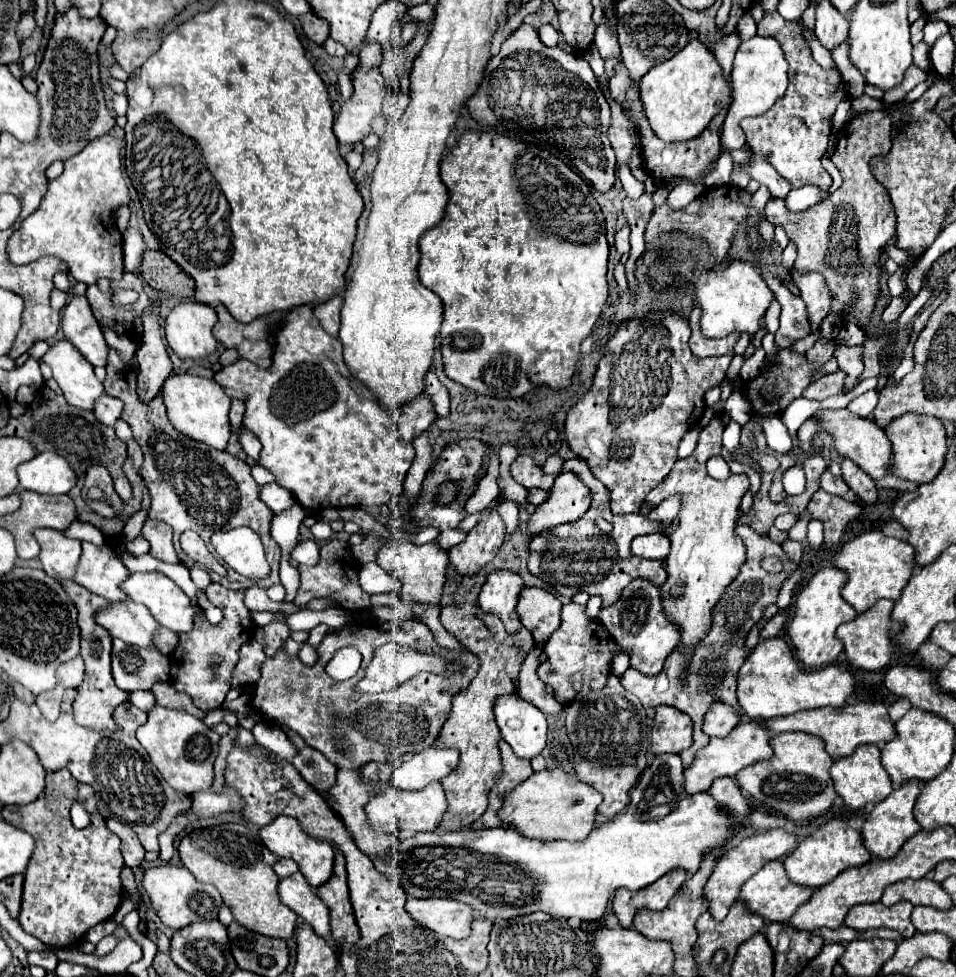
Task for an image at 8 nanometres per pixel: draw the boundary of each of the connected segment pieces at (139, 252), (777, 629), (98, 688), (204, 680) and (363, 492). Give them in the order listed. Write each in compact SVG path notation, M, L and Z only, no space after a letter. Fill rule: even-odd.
M128 228L124 236L124 266L128 272L134 272L134 274L138 272L144 250L146 250L146 244L142 240L142 234L138 230Z
M786 610L786 612L778 612L770 622L766 622L766 624L762 626L760 638L772 638L772 636L778 636L778 634L782 632L786 620L788 620L788 610Z
M60 580L62 588L68 592L70 600L76 604L78 608L78 624L80 624L80 656L84 658L86 664L86 672L84 672L84 680L82 684L76 688L76 698L72 704L74 710L74 720L84 726L84 728L92 728L92 730L116 730L116 722L112 720L112 712L118 704L128 700L128 694L120 688L116 688L114 680L112 680L112 672L110 672L110 648L112 648L112 636L100 628L94 622L94 612L98 612L102 606L108 606L108 602L92 592L88 592L86 588L80 588L80 584L72 582L72 580Z
M210 584L206 588L206 596L212 604L218 604L224 612L224 618L220 624L210 624L204 616L203 610L199 606L196 607L196 615L194 618L194 627L192 632L178 634L178 646L174 648L174 652L170 654L170 680L172 686L180 692L186 692L194 704L200 710L214 710L218 708L228 690L230 690L230 676L232 676L232 664L238 662L238 650L242 644L246 644L250 640L250 612L244 606L244 592L236 592L236 590L228 590L220 584ZM212 654L220 654L224 658L224 662L220 664L220 668L214 672L208 664Z
M294 308L286 314L284 326L276 324L270 328L270 332L274 334L274 356L268 370L256 368L248 360L240 360L232 366L222 368L214 376L220 386L248 394L244 426L254 432L262 442L260 464L268 468L276 476L276 482L288 488L306 510L318 512L328 506L364 508L392 504L402 494L400 490L404 486L406 472L412 466L414 438L426 432L436 420L428 394L422 392L400 410L386 412L376 402L374 394L350 376L342 360L340 340L324 332L312 308Z

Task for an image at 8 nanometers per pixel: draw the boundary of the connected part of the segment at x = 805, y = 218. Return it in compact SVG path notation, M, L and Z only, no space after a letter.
M884 110L878 112L866 112L866 114L858 114L844 126L844 129L838 132L838 144L836 150L832 154L832 160L836 164L836 168L842 174L842 186L832 192L828 198L824 198L822 202L814 204L812 208L804 210L804 212L788 212L784 208L784 200L780 198L770 198L764 210L764 216L774 224L774 226L782 226L784 232L788 234L788 240L792 244L796 244L798 256L794 262L794 268L800 274L808 274L808 272L818 272L824 276L824 282L832 288L832 308L830 312L836 312L842 316L842 320L846 316L852 318L852 322L860 328L868 328L872 324L872 312L876 306L876 300L880 298L880 254L882 248L886 246L886 242L896 234L896 214L892 208L892 202L888 198L888 192L882 188L882 184L872 176L870 172L870 158L878 156L878 154L888 154L890 146L892 146L892 120L890 114Z

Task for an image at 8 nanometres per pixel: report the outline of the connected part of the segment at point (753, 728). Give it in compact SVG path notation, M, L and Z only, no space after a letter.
M756 720L740 722L726 738L710 738L708 746L696 752L692 766L684 768L684 790L688 790L690 794L708 790L716 778L736 776L736 772L740 772L742 768L760 760L768 760L768 756L772 756L770 732L762 728Z

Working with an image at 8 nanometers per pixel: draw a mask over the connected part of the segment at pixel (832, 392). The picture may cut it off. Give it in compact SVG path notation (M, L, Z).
M836 370L834 374L828 374L824 378L820 378L818 382L810 384L804 392L804 398L808 400L824 400L828 396L836 396L844 390L844 380L846 380L846 372L844 370Z

